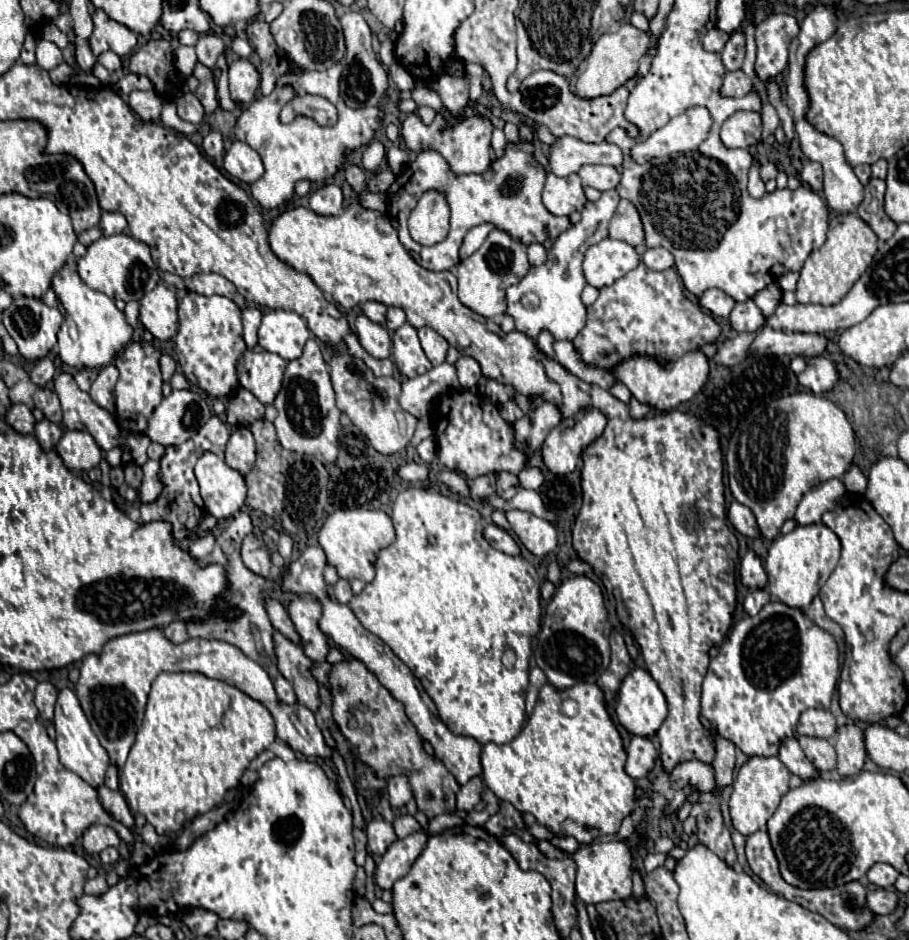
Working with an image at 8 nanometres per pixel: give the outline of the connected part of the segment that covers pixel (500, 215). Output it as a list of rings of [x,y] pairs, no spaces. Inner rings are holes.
[[[521,122],[519,126],[519,142],[511,144],[507,142],[505,154],[501,158],[493,158],[491,166],[483,174],[463,174],[455,176],[449,170],[447,160],[437,154],[435,150],[419,152],[413,160],[413,174],[407,182],[395,182],[395,192],[389,192],[389,218],[391,222],[399,224],[399,240],[407,250],[415,250],[415,242],[409,236],[407,230],[407,218],[409,212],[415,208],[417,200],[427,190],[439,190],[447,196],[447,202],[451,206],[451,230],[447,234],[447,240],[430,247],[421,246],[419,254],[421,266],[427,270],[451,270],[459,264],[459,246],[465,238],[465,234],[483,222],[489,222],[507,232],[512,238],[517,239],[523,246],[529,244],[543,244],[547,238],[555,240],[561,232],[565,232],[571,226],[571,220],[567,216],[555,216],[551,214],[543,202],[541,192],[545,184],[545,170],[535,160],[533,154],[533,128],[527,122]]]

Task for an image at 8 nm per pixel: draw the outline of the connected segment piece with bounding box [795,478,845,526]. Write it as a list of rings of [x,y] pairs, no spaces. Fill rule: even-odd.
[[[827,480],[827,482],[821,482],[819,486],[815,486],[813,490],[809,490],[801,504],[797,506],[797,512],[795,512],[795,520],[805,526],[805,524],[817,524],[821,522],[821,516],[827,512],[827,510],[833,510],[835,504],[843,498],[845,494],[845,484],[841,480]]]

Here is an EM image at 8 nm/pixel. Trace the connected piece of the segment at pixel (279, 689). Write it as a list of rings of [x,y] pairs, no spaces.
[[[279,676],[279,678],[275,680],[275,692],[277,692],[277,696],[279,696],[279,700],[281,700],[283,704],[295,704],[295,702],[297,702],[297,696],[295,696],[295,692],[293,692],[291,682],[287,682],[283,676]]]

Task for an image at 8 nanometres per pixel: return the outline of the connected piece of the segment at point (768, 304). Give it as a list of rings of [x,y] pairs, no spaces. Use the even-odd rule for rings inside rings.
[[[771,282],[769,286],[765,286],[763,290],[759,290],[755,296],[753,296],[753,302],[763,310],[765,316],[769,316],[775,306],[781,302],[781,288],[779,288],[779,282]]]

